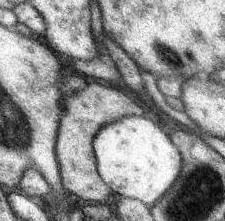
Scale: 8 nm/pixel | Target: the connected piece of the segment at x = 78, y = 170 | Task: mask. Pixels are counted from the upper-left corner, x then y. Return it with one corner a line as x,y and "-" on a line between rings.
97,82
87,83
85,88
77,90
75,94
67,96
67,110
65,110
60,128
57,154
63,167
63,182
65,188
74,194
82,203
103,202
112,193
111,187
101,178
93,142
97,132
109,125
109,122
121,120
125,116
145,116
144,106
139,106
129,94
103,86

